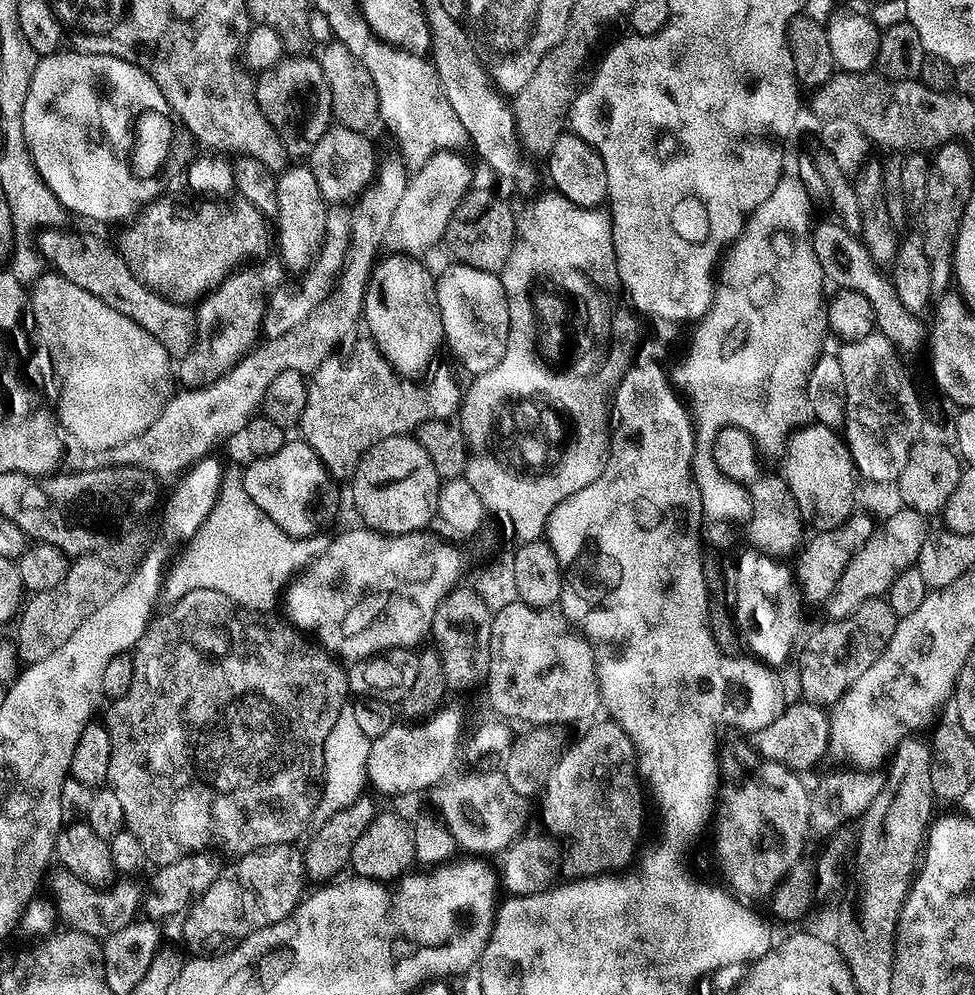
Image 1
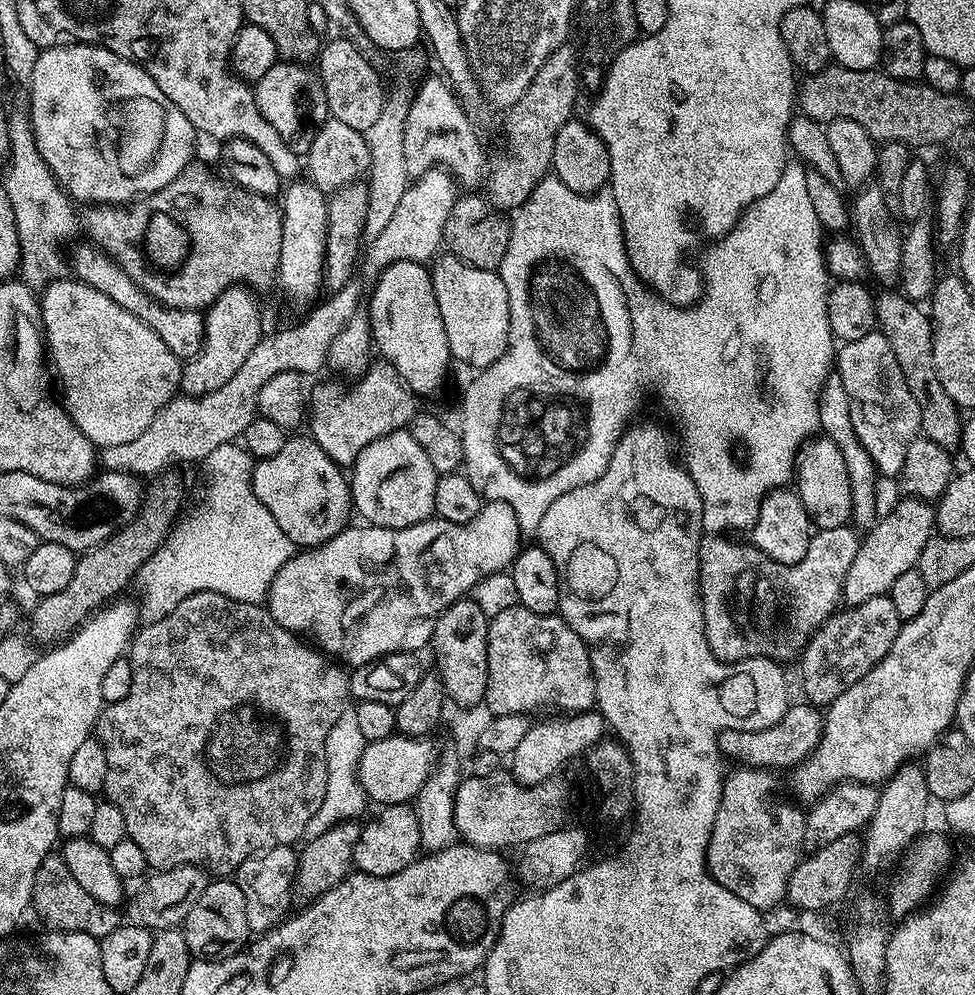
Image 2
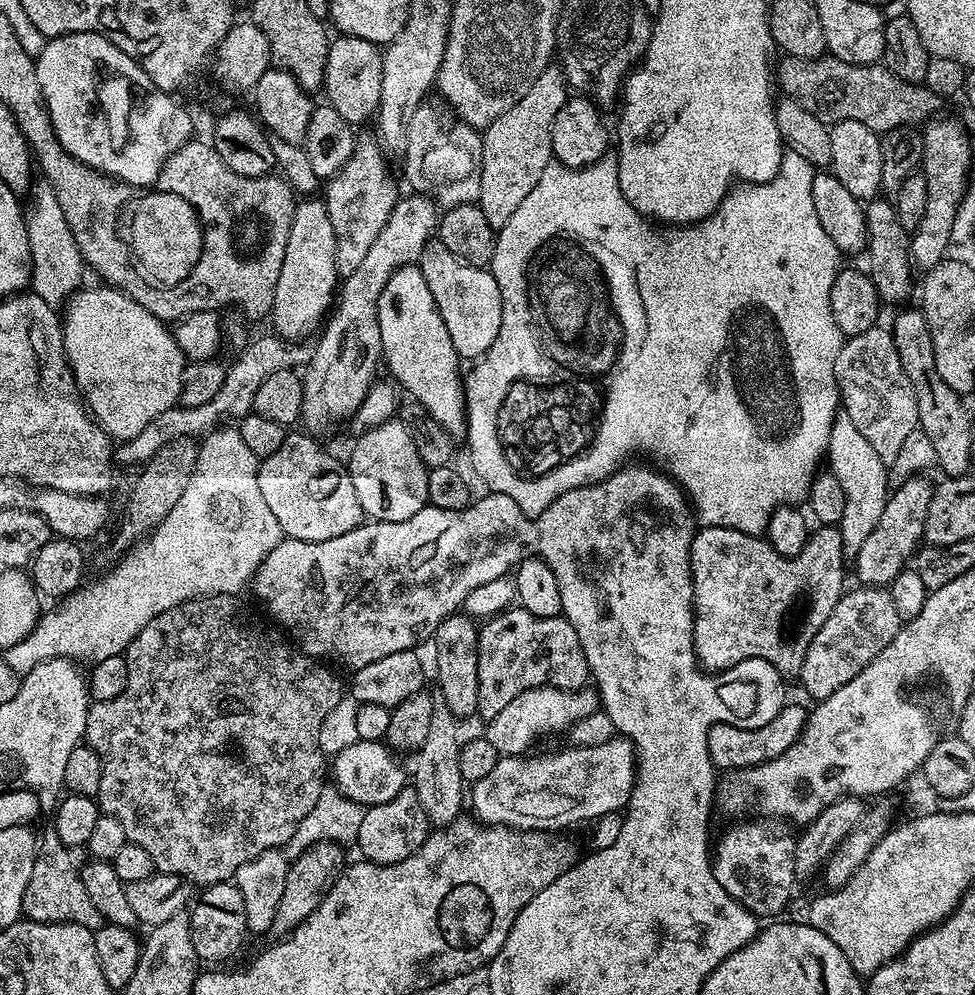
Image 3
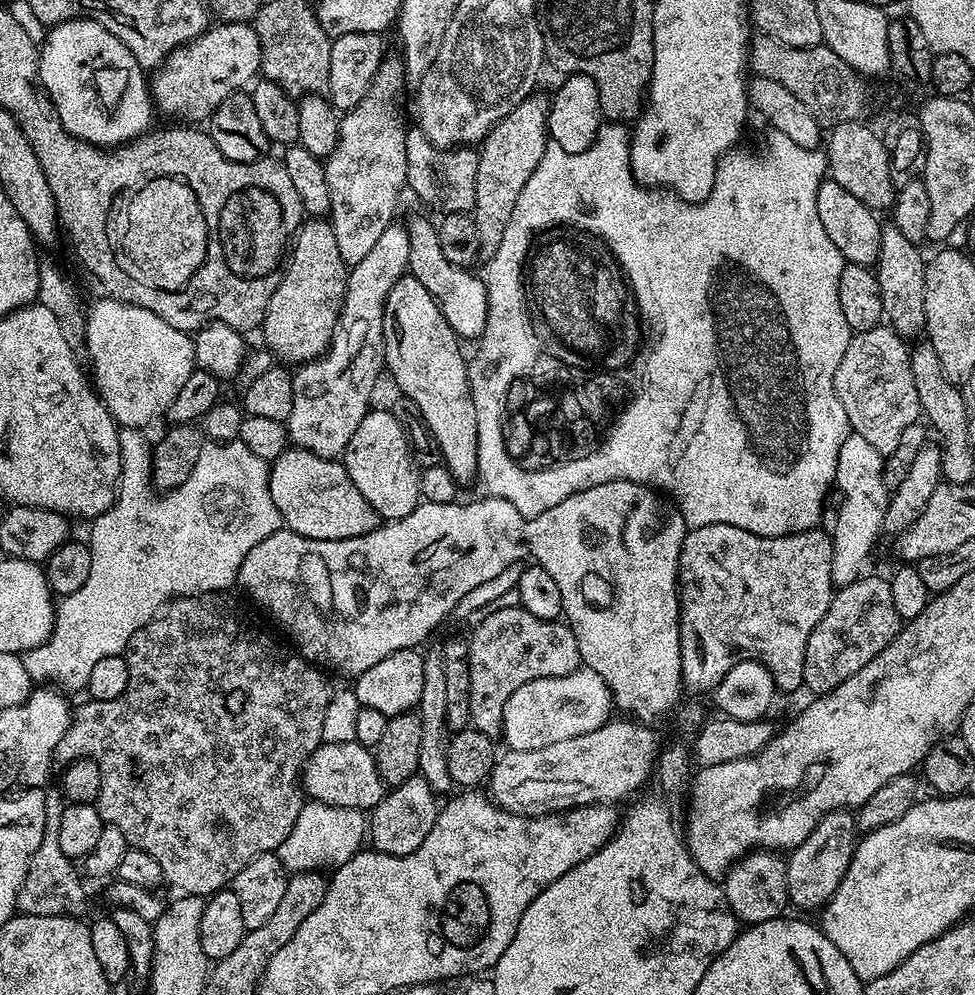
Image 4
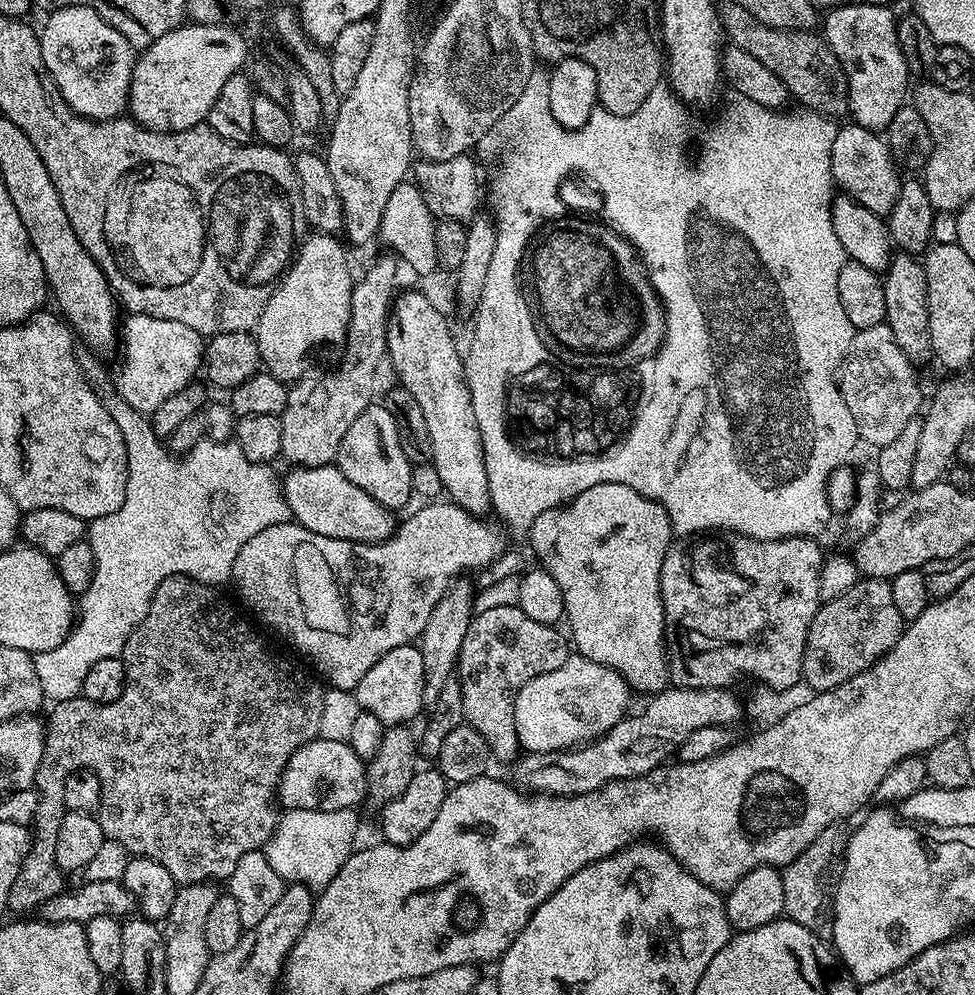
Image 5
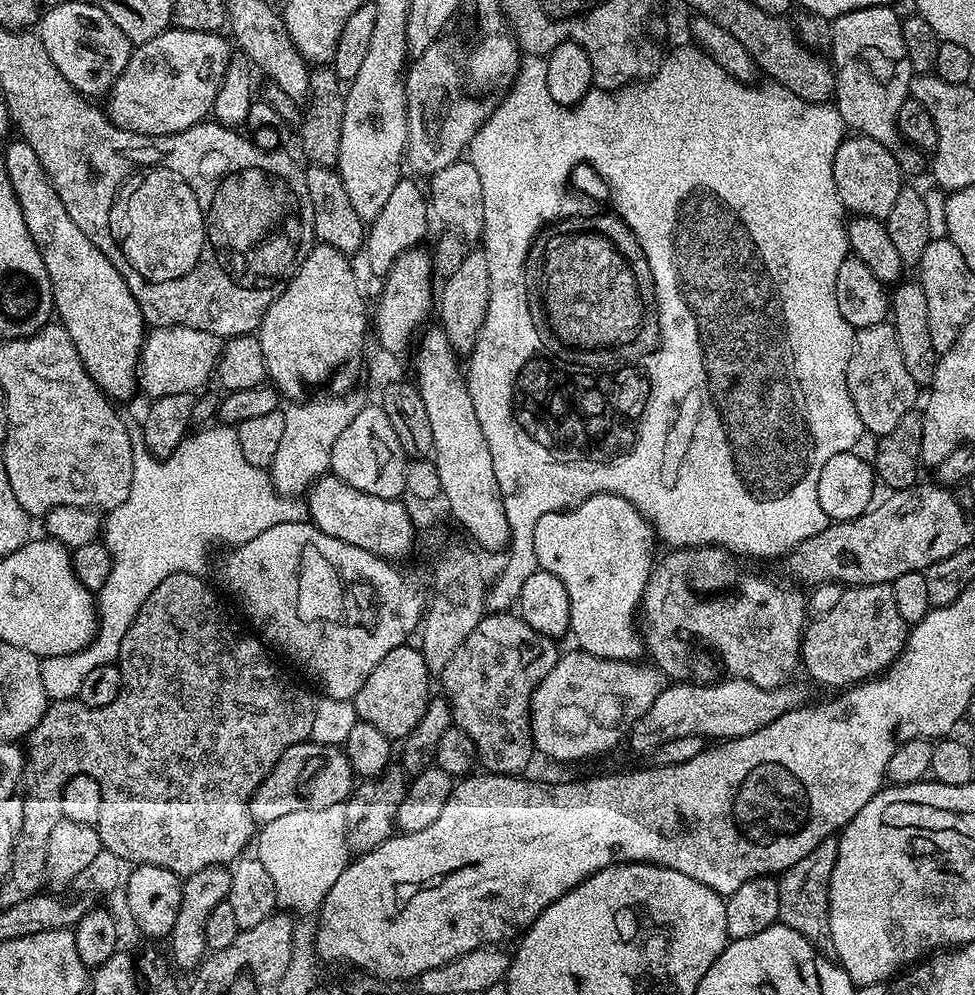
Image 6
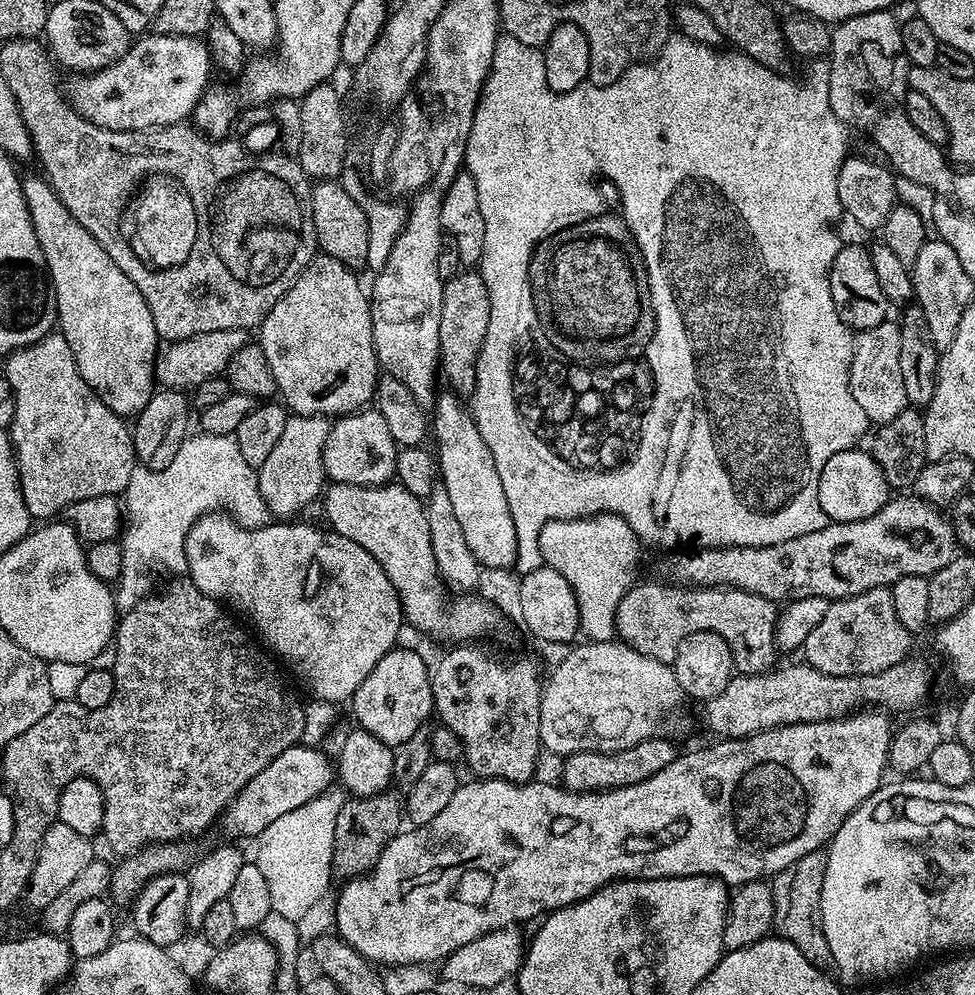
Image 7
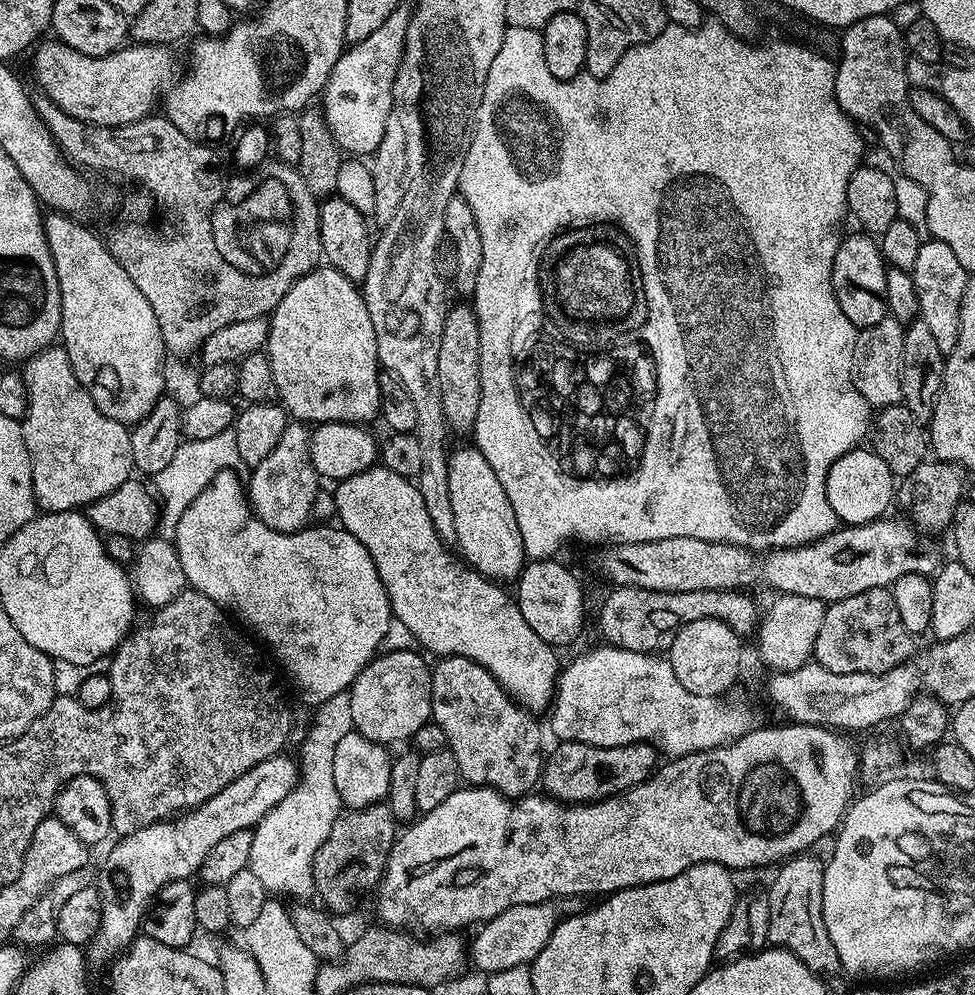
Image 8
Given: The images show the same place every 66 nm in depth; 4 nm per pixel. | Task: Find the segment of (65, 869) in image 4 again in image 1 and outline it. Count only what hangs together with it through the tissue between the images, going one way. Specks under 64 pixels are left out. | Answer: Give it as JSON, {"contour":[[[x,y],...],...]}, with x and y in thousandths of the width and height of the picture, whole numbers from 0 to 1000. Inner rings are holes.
{"contour":[[[62,874],[53,884],[55,908],[58,912],[58,922],[77,937],[84,937],[92,942],[106,945],[115,938],[127,934],[138,926],[147,910],[147,893],[135,882],[120,883],[111,893],[99,892],[87,884]]]}

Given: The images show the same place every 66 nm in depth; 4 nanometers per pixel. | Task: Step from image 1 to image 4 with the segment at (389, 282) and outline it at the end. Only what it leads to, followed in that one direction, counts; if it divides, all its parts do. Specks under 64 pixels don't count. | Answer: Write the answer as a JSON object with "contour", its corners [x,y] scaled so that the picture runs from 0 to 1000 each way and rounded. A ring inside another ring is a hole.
{"contour":[[[415,275],[411,281],[404,283],[404,287],[400,291],[400,295],[396,299],[396,308],[394,309],[394,368],[397,377],[402,377],[404,385],[410,389],[411,399],[417,400],[423,409],[435,419],[435,426],[439,429],[439,435],[443,437],[443,441],[447,444],[447,449],[451,452],[451,461],[456,470],[462,472],[462,476],[470,484],[476,482],[487,483],[490,478],[490,416],[486,412],[486,400],[482,396],[482,384],[480,383],[480,362],[478,354],[472,351],[473,343],[470,341],[468,334],[463,330],[462,324],[454,318],[454,312],[451,311],[447,303],[447,298],[443,297],[441,291],[433,287],[427,278],[422,275]]]}

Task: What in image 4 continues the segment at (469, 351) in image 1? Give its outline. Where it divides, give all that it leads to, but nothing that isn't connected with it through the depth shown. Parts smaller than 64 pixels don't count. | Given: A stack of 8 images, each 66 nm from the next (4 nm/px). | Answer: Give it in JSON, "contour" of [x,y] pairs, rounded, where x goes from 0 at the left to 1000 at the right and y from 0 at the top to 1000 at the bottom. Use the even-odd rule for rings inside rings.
{"contour":[[[427,219],[418,225],[422,239],[422,259],[419,274],[441,291],[443,297],[454,312],[454,318],[469,336],[469,339],[489,341],[497,332],[501,319],[501,293],[495,280],[484,276],[481,270],[466,267],[457,260],[457,255],[450,246],[447,225],[435,219]]]}

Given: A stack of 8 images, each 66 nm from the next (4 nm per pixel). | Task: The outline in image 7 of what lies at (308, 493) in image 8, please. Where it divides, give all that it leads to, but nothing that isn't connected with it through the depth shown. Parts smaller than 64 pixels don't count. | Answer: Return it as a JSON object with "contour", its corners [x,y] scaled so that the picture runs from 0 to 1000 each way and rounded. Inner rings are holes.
{"contour":[[[296,417],[293,432],[289,432],[289,441],[281,448],[280,454],[273,459],[273,464],[263,475],[265,492],[269,492],[269,501],[273,505],[276,516],[283,521],[304,521],[308,514],[319,503],[327,504],[334,490],[330,452],[334,448],[334,436],[338,429],[337,423],[331,418]]]}

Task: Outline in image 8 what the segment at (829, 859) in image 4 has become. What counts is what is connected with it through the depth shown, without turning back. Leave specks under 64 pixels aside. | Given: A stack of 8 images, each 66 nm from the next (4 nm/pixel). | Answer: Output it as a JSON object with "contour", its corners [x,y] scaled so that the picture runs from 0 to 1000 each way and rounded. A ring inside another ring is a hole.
{"contour":[[[822,858],[803,865],[795,873],[796,881],[793,882],[792,889],[786,892],[790,907],[788,949],[804,953],[838,981],[850,983],[849,981],[863,980],[864,974],[859,955],[855,955],[855,947],[851,947],[843,915],[845,870],[844,863],[836,864],[833,858]]]}

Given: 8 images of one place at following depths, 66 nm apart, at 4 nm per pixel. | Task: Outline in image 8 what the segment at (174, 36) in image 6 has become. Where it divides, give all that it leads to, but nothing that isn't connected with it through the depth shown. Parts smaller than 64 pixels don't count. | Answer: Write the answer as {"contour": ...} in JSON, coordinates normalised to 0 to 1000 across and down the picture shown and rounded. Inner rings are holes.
{"contour":[[[56,38],[50,40],[50,44],[42,43],[32,53],[33,72],[37,75],[40,91],[52,98],[55,105],[58,105],[68,115],[75,117],[77,121],[82,121],[86,125],[96,125],[99,129],[124,129],[147,121],[149,117],[157,116],[159,109],[156,108],[159,105],[161,108],[162,97],[165,95],[164,83],[175,74],[176,67],[181,64],[179,58],[176,57],[177,49],[166,44],[135,42],[108,56],[89,56],[80,54],[80,50],[63,44]]]}

